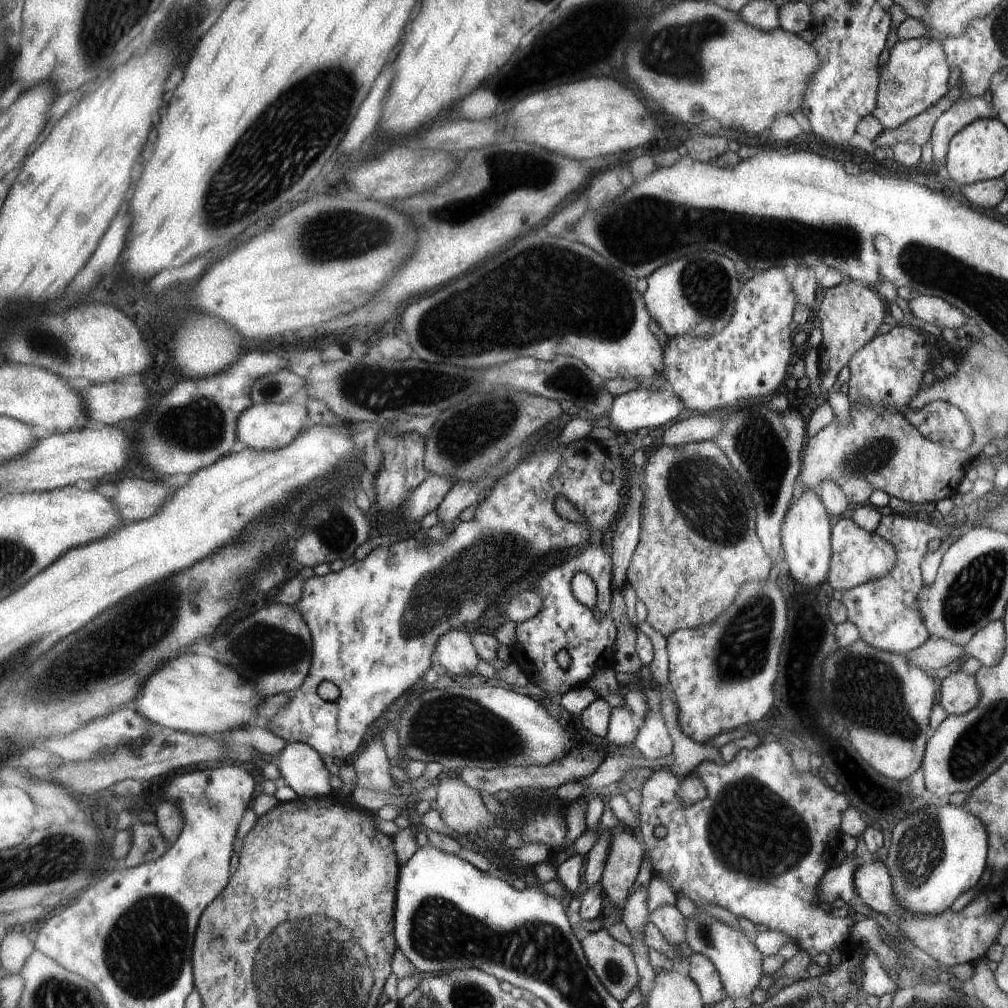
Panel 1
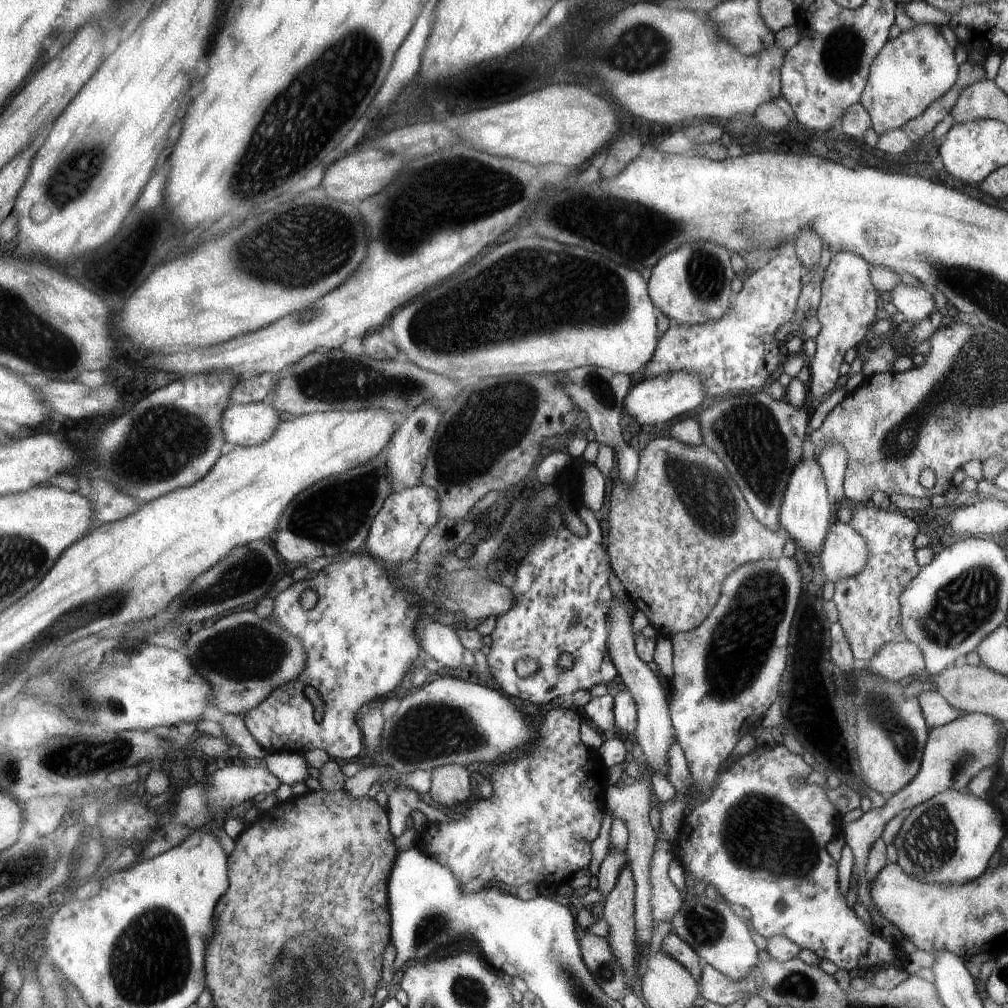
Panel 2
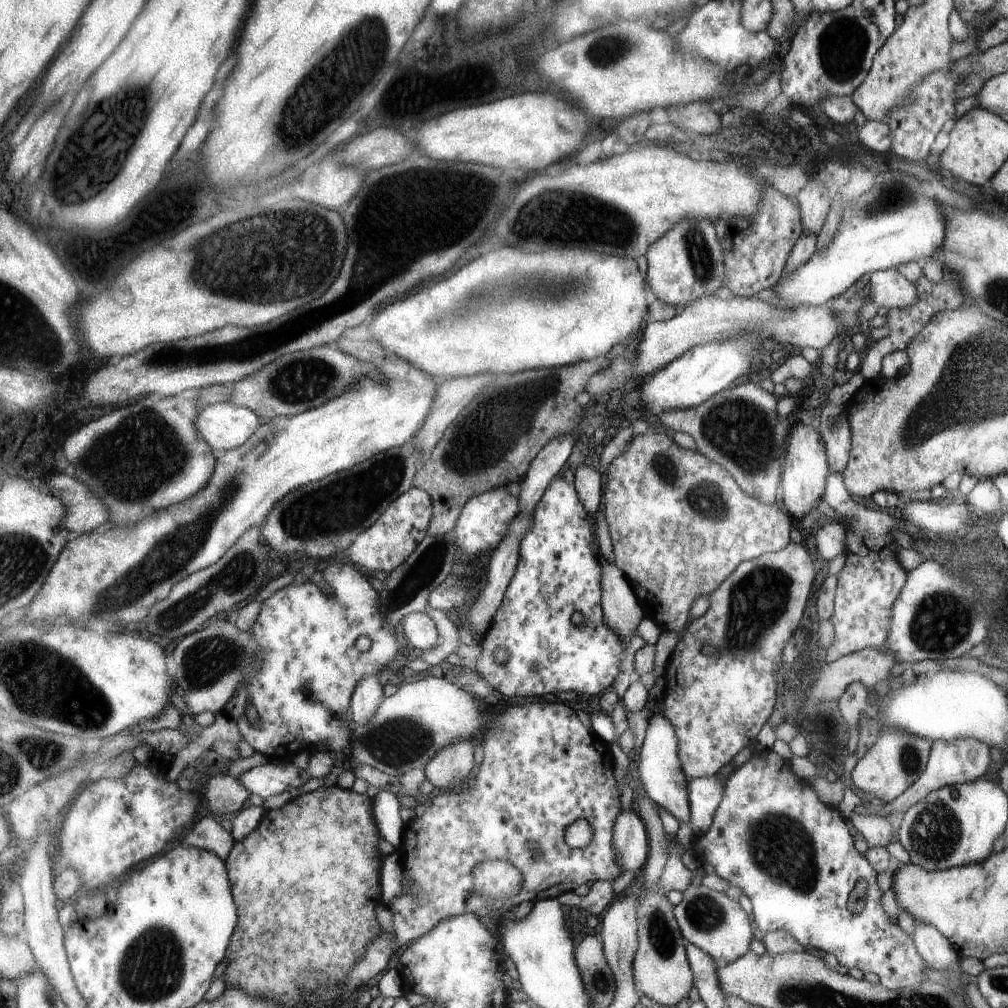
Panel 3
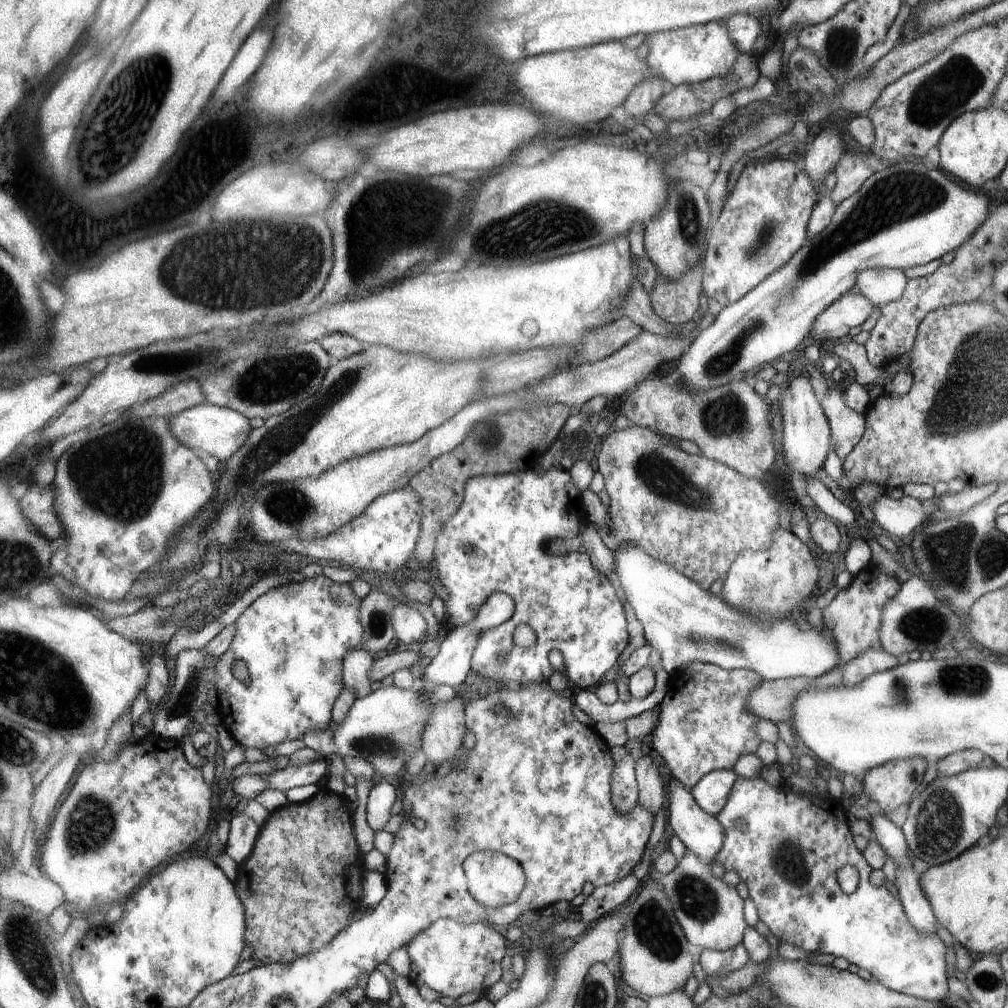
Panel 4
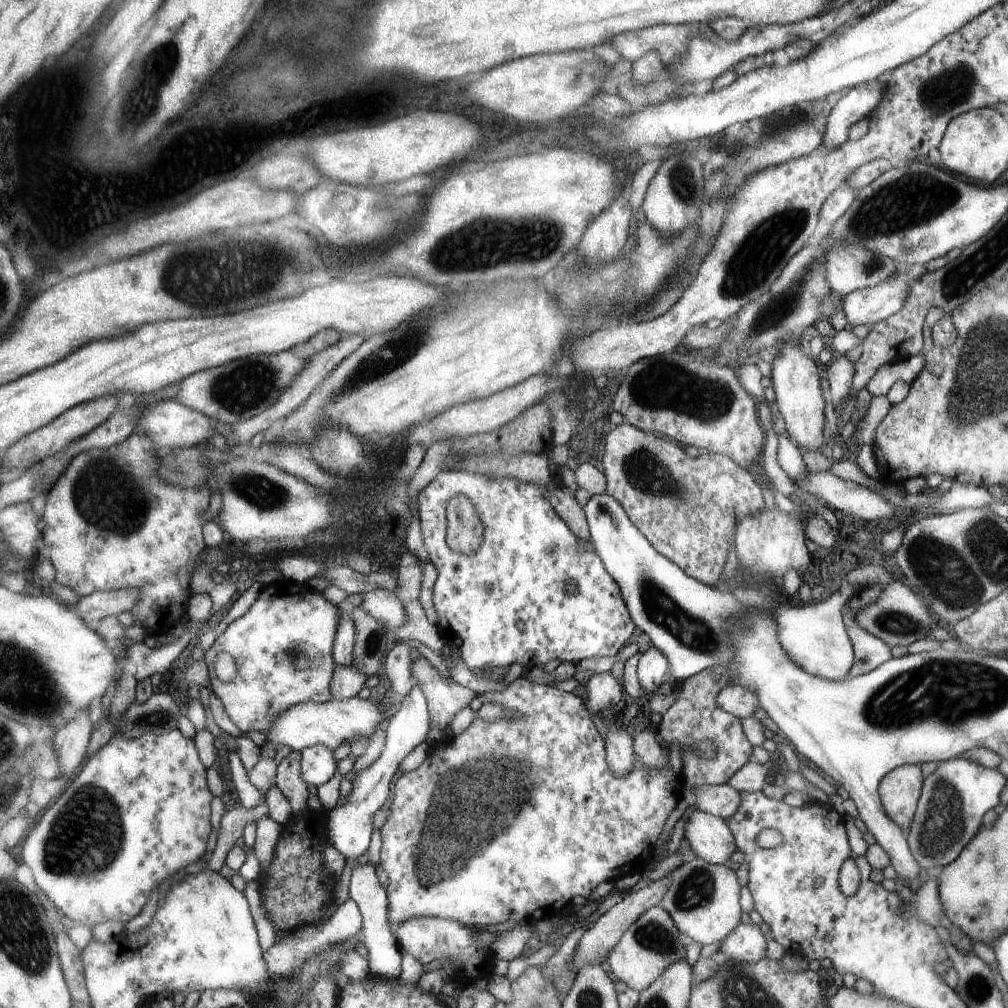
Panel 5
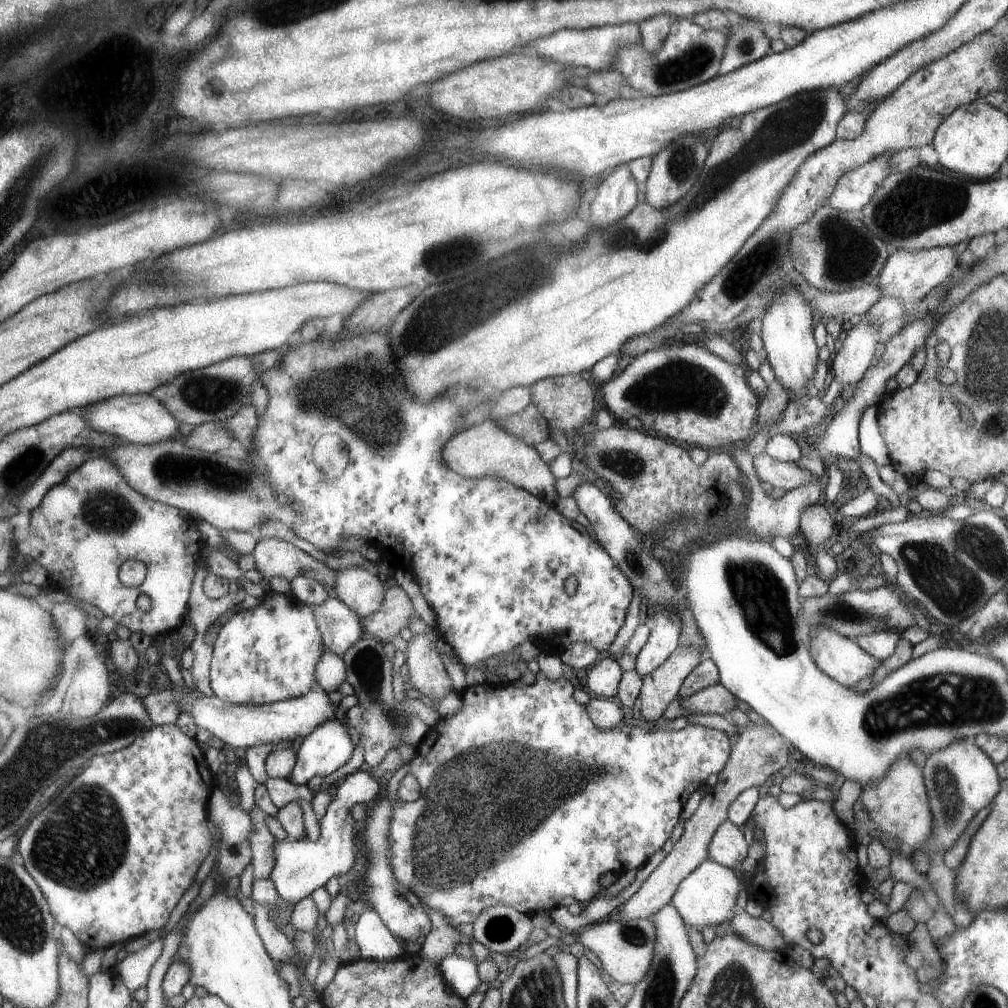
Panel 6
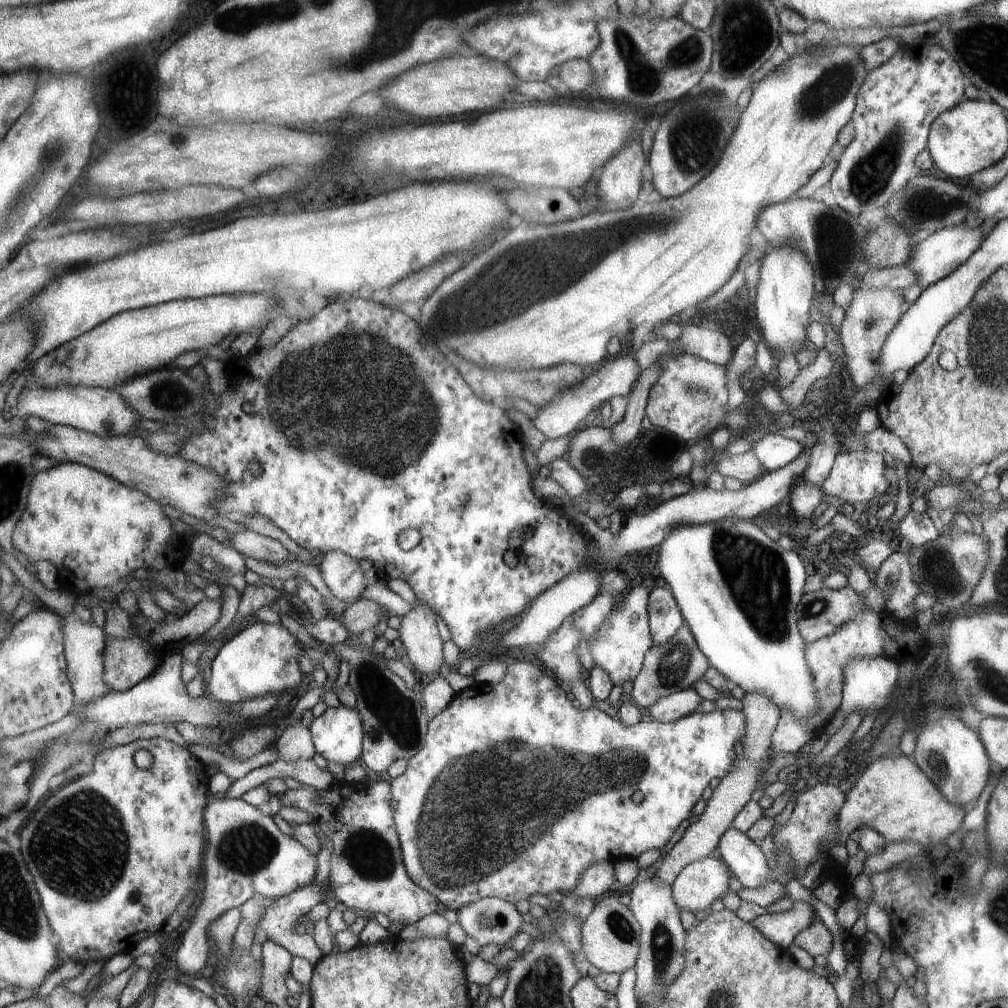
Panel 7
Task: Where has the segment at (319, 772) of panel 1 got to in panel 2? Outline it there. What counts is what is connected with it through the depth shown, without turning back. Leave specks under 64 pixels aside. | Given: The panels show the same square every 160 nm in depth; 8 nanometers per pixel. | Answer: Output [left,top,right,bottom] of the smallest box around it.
[262,752,309,787]

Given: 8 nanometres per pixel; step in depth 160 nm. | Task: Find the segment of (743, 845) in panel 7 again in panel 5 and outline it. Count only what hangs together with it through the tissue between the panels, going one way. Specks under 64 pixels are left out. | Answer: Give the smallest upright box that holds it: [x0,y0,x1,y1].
[682,809,736,865]

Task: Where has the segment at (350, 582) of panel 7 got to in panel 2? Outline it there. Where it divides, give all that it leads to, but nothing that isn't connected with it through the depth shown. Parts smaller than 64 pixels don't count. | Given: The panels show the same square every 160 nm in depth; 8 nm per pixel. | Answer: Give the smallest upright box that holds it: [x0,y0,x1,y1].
[421,621,466,668]

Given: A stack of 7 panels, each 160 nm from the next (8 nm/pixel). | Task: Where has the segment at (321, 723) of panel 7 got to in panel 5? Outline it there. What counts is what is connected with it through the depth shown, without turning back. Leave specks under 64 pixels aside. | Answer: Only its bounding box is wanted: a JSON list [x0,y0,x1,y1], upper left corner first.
[302,744,338,787]

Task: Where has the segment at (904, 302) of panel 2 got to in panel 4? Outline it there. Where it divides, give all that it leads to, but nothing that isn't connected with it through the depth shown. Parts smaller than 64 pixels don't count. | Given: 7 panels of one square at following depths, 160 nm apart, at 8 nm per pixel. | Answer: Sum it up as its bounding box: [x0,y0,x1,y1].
[854,268,907,308]

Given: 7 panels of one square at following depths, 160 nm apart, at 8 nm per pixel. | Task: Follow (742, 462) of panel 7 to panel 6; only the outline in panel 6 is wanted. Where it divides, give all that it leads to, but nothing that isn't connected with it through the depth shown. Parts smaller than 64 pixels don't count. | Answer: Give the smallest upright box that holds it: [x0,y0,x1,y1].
[752,454,815,491]

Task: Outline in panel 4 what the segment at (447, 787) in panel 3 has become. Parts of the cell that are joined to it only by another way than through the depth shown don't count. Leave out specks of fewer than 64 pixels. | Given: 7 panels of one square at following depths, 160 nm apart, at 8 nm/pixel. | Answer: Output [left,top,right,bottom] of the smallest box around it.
[423,698,469,766]

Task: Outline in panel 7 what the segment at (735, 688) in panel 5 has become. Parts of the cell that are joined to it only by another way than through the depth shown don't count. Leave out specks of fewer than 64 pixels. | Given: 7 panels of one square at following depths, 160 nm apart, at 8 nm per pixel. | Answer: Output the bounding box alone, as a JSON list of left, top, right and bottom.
[644,687,702,723]

